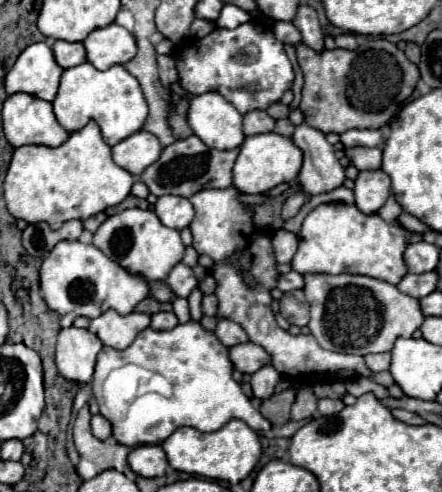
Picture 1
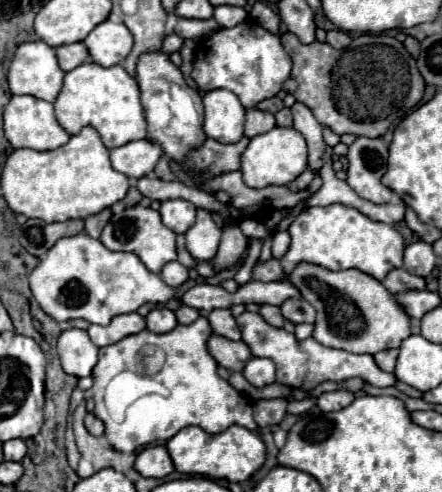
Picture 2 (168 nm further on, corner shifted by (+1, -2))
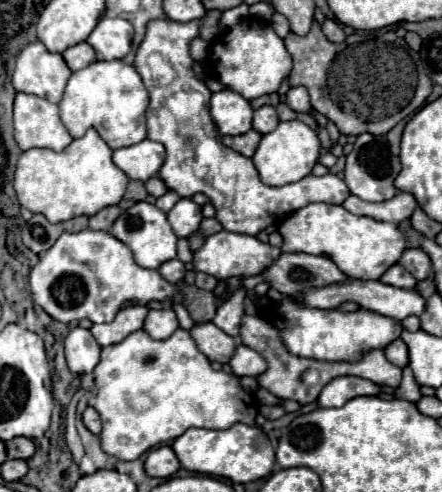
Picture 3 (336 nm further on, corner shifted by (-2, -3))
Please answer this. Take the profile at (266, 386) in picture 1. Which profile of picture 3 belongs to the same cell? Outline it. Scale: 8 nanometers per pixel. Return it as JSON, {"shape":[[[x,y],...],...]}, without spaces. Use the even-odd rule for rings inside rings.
{"shape":[[[238,345],[234,357],[230,359],[230,367],[240,377],[258,377],[262,375],[262,371],[266,371],[266,359],[262,359],[262,355],[258,355],[254,349]]]}

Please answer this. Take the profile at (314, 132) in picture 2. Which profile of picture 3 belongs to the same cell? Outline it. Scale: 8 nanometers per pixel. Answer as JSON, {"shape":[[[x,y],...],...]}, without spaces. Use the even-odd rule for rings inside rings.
{"shape":[[[292,87],[286,95],[286,103],[290,105],[290,109],[294,109],[296,113],[314,113],[310,99],[308,99],[308,91],[304,87]]]}

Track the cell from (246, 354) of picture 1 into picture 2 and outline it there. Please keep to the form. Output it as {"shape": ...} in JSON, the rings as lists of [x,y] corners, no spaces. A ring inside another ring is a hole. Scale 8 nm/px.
{"shape":[[[211,334],[207,340],[207,350],[215,358],[215,362],[231,372],[241,370],[251,358],[251,352],[245,342],[233,342],[229,338],[223,338],[219,334]]]}

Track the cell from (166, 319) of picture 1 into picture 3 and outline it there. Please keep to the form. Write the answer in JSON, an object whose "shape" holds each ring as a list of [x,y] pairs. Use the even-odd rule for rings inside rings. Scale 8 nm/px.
{"shape":[[[150,309],[144,321],[144,331],[152,339],[168,339],[178,329],[178,319],[172,309]]]}

